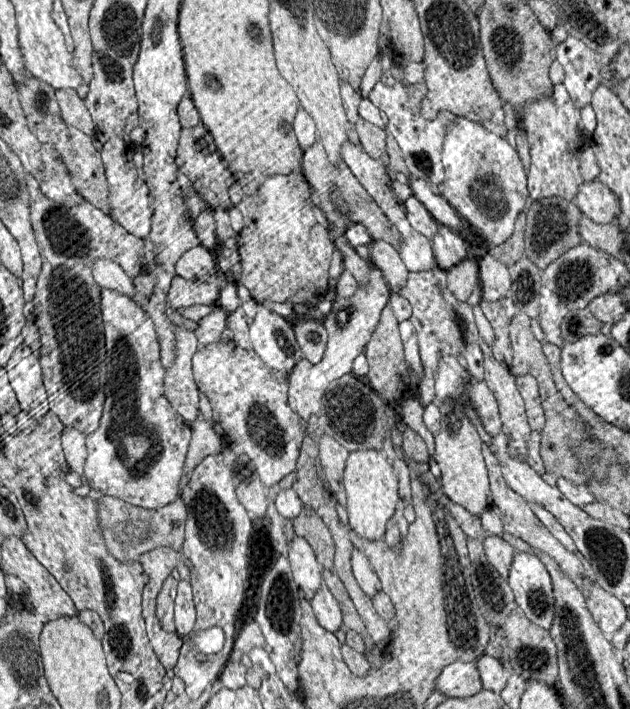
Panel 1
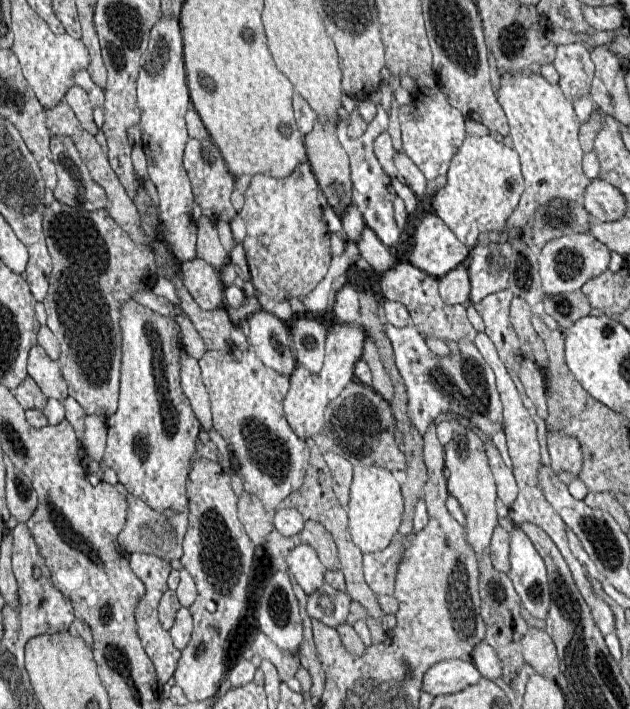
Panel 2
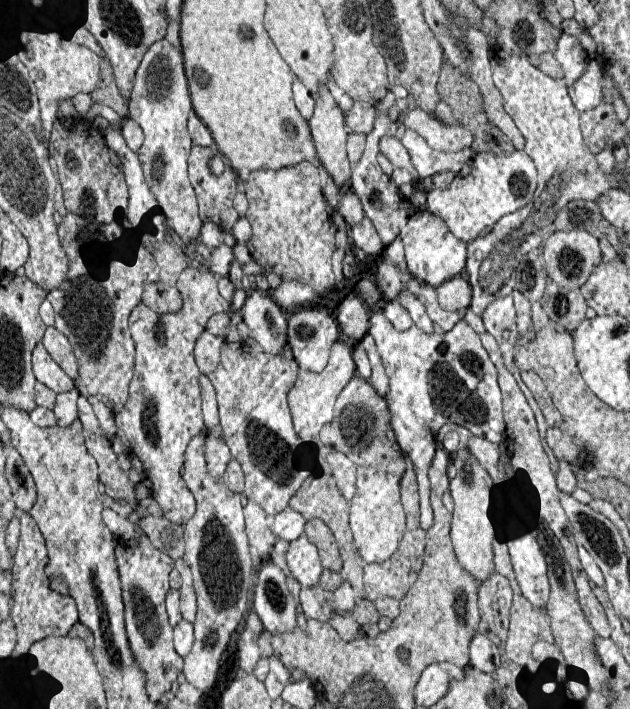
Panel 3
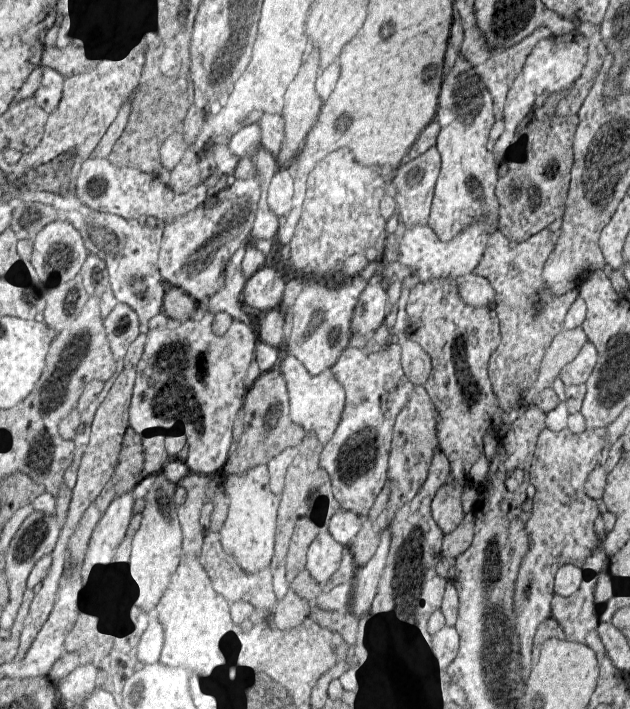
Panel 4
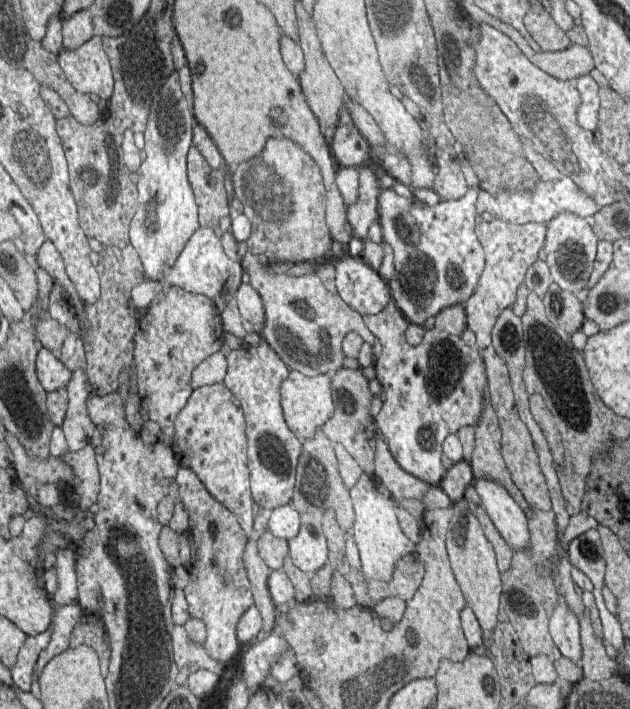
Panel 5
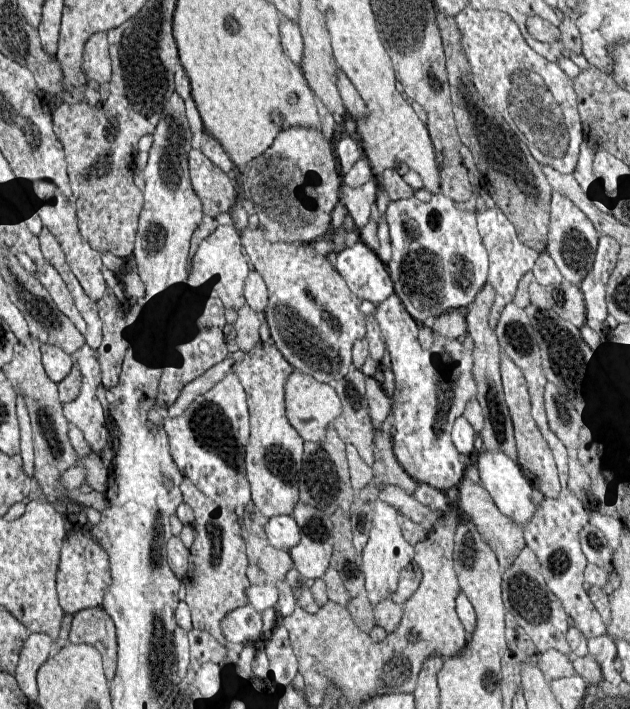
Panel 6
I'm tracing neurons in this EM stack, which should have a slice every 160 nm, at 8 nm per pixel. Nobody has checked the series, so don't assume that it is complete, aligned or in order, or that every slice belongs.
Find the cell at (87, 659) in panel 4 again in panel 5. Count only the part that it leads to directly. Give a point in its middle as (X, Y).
(528, 594)

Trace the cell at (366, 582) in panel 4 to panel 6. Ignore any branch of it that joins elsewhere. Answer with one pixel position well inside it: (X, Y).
(209, 442)

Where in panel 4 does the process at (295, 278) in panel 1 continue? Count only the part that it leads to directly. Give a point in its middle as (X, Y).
(339, 218)

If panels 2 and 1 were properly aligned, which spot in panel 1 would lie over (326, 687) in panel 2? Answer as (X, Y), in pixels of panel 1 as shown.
(321, 689)

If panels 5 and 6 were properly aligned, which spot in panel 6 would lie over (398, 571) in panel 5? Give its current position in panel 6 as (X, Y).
(397, 574)

